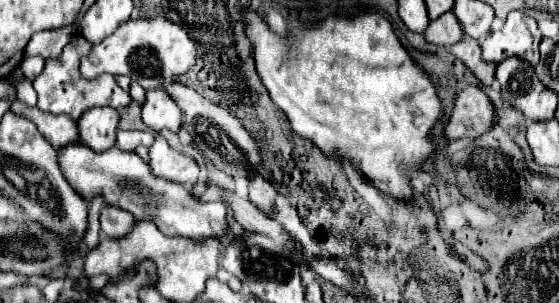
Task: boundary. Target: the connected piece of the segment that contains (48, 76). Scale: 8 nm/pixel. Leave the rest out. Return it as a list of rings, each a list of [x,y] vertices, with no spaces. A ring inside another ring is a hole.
[[[76,34],[72,38],[72,42],[64,48],[62,56],[60,58],[54,58],[54,60],[46,60],[44,64],[44,70],[42,74],[34,80],[34,90],[38,92],[38,108],[44,110],[44,112],[50,112],[50,114],[66,114],[70,116],[72,120],[78,120],[80,114],[88,108],[94,108],[94,106],[110,106],[114,110],[122,110],[126,108],[132,98],[128,92],[124,92],[112,74],[100,74],[98,78],[94,80],[84,80],[78,72],[78,64],[80,64],[80,58],[86,56],[90,52],[92,44],[88,40],[84,40],[84,36]]]

